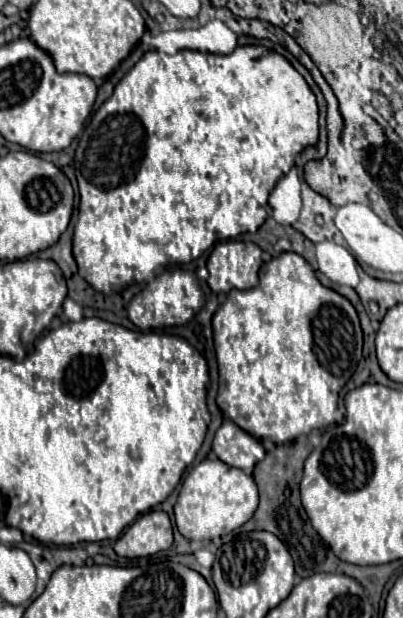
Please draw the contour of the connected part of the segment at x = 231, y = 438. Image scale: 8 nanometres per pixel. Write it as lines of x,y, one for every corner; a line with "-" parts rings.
228,418
218,428
212,442
212,450
222,462
240,468
246,474
252,474
256,462
264,458
264,446
260,444
260,440
254,438
252,434
246,434
240,426
230,422

